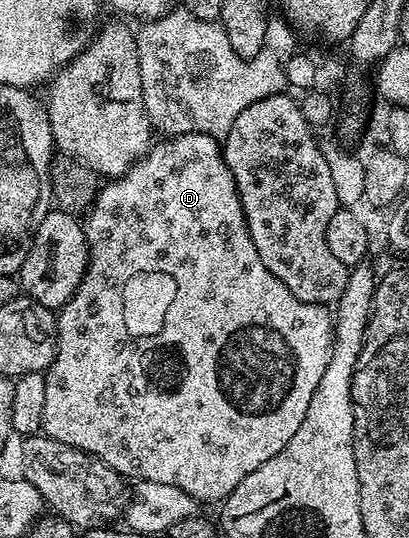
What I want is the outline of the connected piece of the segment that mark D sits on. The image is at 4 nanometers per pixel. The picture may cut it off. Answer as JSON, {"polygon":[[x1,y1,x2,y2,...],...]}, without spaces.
{"polygon":[[182,133,173,134,165,138,167,141,163,145,151,144,146,150,144,157,138,161,129,171,123,173,117,179,110,179,98,190,98,197,90,206,84,217,84,228,86,230,86,248,90,251,90,260,86,263,86,274,82,276,82,282,77,291,68,299,68,303,57,310,56,320,58,322,58,346,54,352,52,363,44,370,46,382,44,383,44,419,42,420,41,432,45,436,56,439,65,445,71,445,73,449,82,449,92,457,98,457,104,463,108,463,123,478,139,477,139,482,145,483,168,483,180,487,182,493,193,497,199,503,205,501,215,501,221,503,229,497,230,492,239,485,256,467,268,463,272,455,276,455,300,431,300,425,304,423,304,415,308,415,308,403,312,403,312,395,320,387,320,379,324,379,324,371,330,362,330,354,334,348,335,322,332,320,332,313,325,305,313,305,307,301,301,301,279,277,274,275,266,265,264,259,260,257,260,251,256,251,256,243,250,234,250,227,246,220,246,212,242,209,242,196,238,193,238,184,234,181,234,175,224,156,223,146,217,136,210,136,206,133]]}

